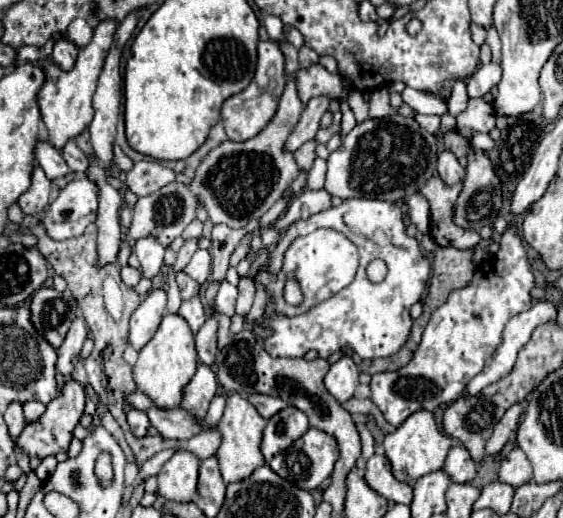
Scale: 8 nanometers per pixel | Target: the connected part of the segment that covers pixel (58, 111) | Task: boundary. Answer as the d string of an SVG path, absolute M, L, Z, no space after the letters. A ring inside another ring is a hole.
M115 21L99 23L99 27L93 33L91 43L79 51L77 63L71 71L61 71L53 63L43 67L47 79L45 79L39 95L37 95L37 101L39 101L41 117L43 117L43 123L45 123L45 129L47 129L47 141L57 151L61 151L67 145L67 141L81 135L83 129L87 129L89 123L91 123L91 117L93 117L91 99L93 99L93 93L95 93L95 87L97 87L99 73L103 69L103 61L107 57L109 47L111 47L115 27L117 27Z

